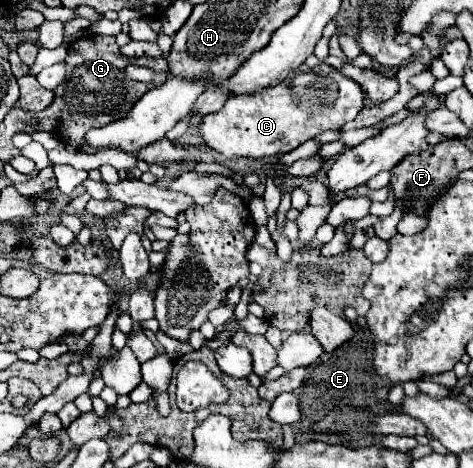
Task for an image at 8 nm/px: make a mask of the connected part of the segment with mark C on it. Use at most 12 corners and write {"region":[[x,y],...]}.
{"region":[[326,64],[234,96],[198,134],[226,158],[292,152],[358,116]]}

